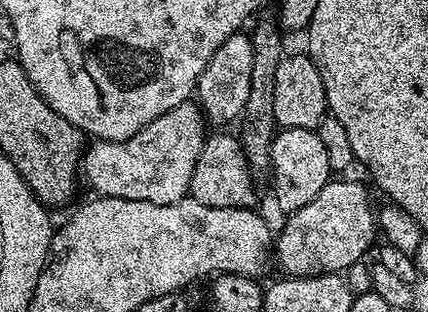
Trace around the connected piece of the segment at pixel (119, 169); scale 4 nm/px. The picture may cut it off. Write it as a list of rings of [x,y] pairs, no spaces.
[[[187,101],[176,105],[176,109],[168,109],[152,125],[144,125],[140,133],[122,143],[109,143],[106,139],[99,139],[89,144],[88,150],[80,160],[80,175],[83,180],[90,182],[95,196],[124,197],[136,201],[152,201],[156,205],[168,205],[187,198],[192,169],[196,169],[196,159],[204,149],[208,138],[208,122],[197,102]]]

